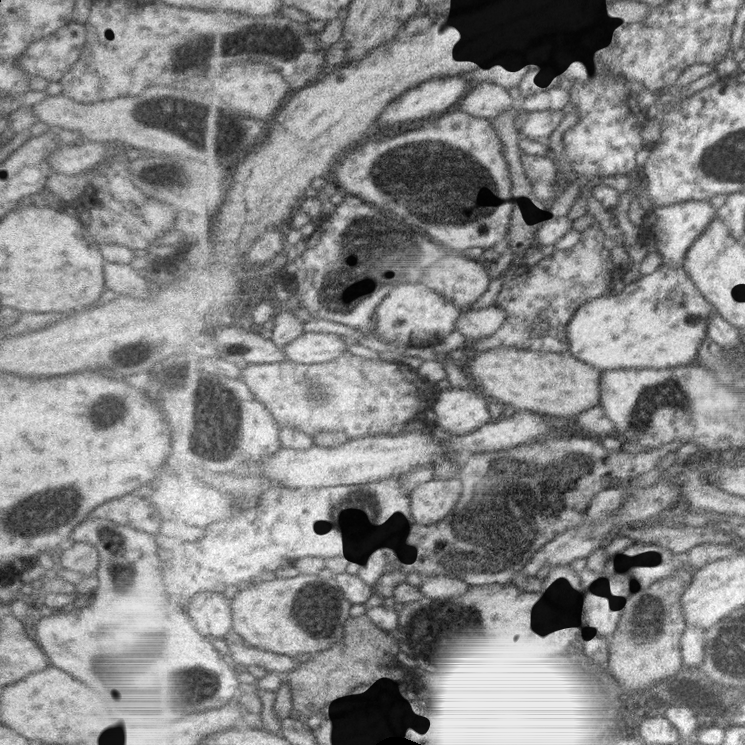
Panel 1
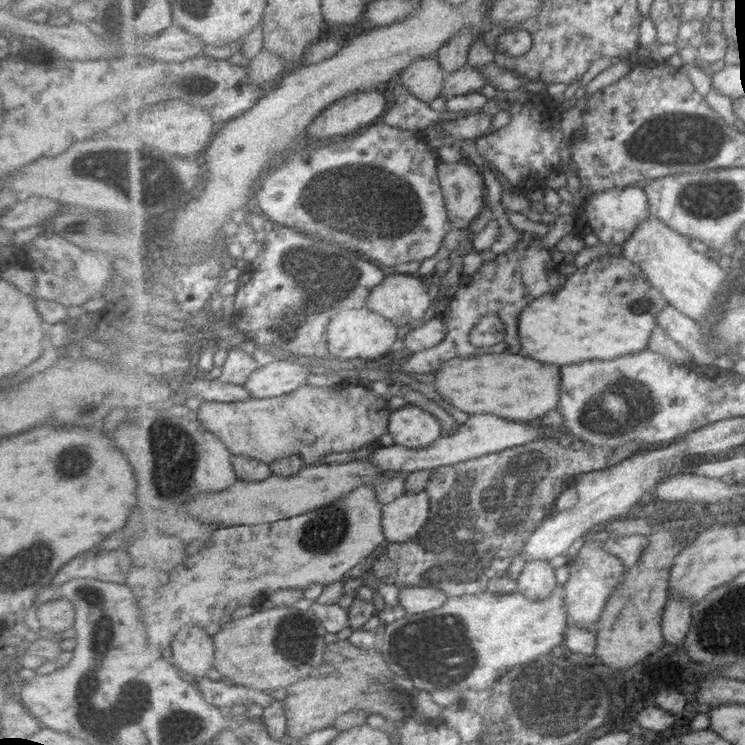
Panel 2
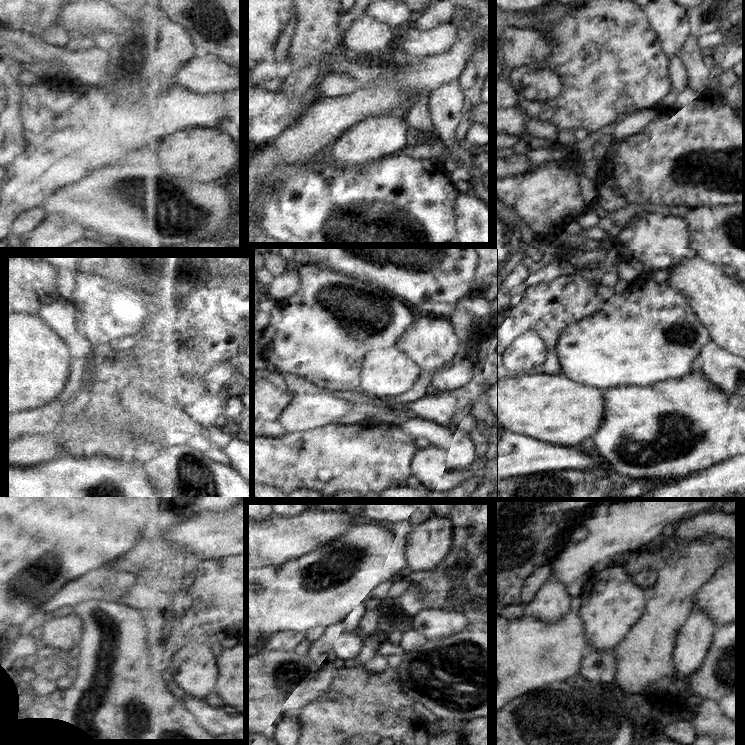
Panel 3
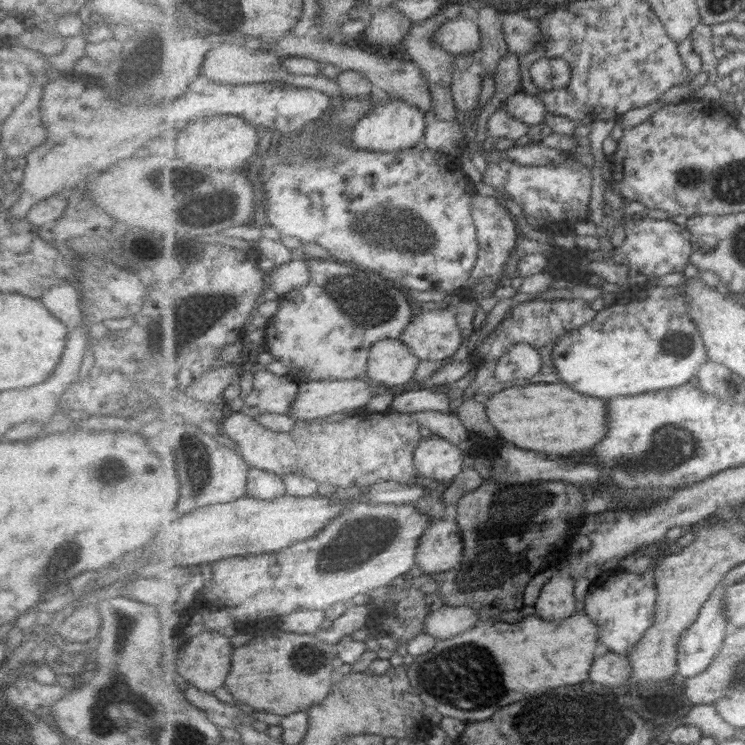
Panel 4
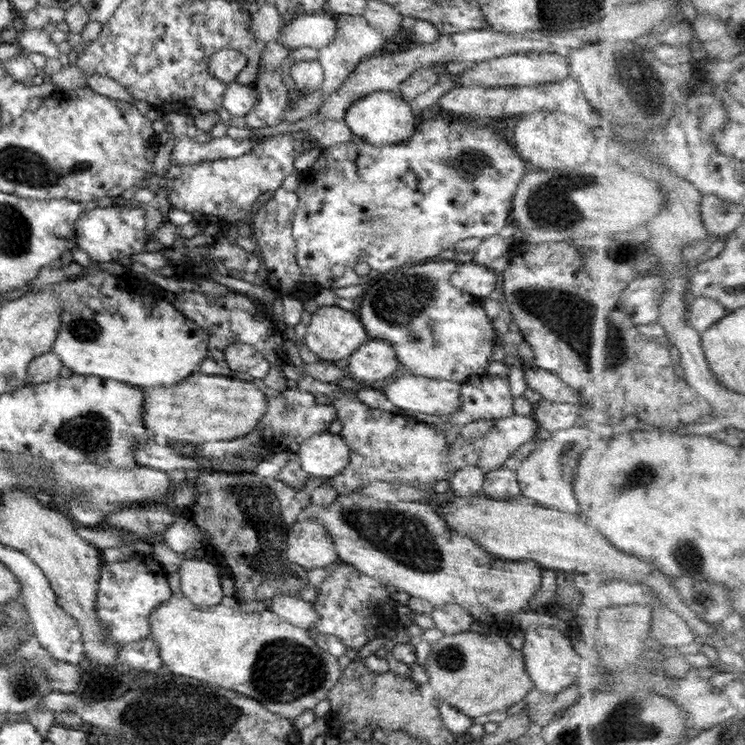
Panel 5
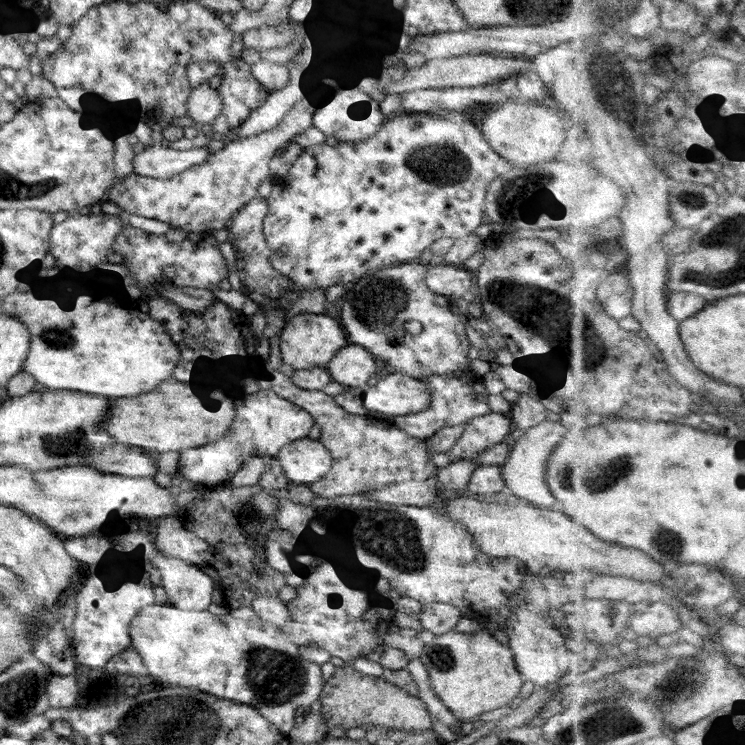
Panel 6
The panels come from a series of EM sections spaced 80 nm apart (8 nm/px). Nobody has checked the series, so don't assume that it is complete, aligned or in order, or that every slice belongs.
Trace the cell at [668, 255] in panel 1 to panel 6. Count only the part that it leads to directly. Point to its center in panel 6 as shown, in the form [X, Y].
[83, 242]

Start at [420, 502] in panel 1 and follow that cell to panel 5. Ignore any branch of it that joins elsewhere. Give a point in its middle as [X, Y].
[307, 547]

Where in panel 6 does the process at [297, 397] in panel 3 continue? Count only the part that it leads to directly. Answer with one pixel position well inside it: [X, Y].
[396, 395]

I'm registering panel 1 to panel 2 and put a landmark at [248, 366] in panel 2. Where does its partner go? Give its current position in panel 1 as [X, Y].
[301, 331]

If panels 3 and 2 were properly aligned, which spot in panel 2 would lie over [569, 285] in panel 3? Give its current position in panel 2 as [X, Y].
[531, 261]

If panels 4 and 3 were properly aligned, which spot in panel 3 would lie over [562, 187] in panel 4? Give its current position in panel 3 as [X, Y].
[552, 197]

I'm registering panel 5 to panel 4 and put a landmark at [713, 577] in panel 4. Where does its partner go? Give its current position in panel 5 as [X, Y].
[45, 563]

